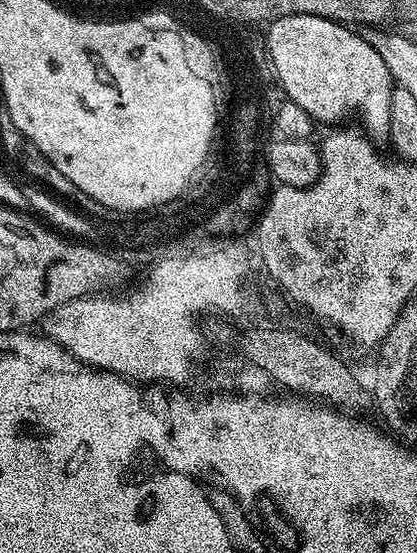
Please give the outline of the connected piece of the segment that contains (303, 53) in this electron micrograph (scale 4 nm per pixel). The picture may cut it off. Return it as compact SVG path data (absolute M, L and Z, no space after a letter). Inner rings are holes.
M286 16L271 21L266 32L267 54L286 99L297 102L297 106L301 106L301 110L305 110L305 114L312 116L320 125L331 126L336 122L346 121L343 119L350 112L356 112L363 119L362 127L368 136L379 142L388 139L389 102L393 81L389 66L385 66L385 58L381 58L381 54L377 54L377 50L373 50L373 46L365 42L362 34L354 27L320 16Z

